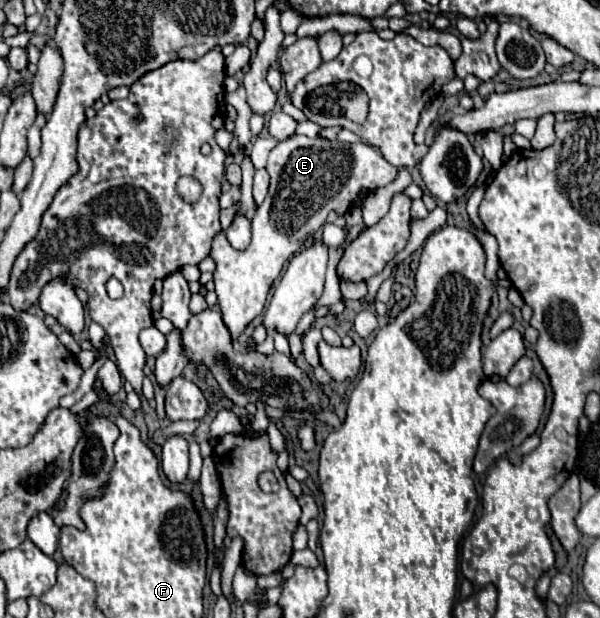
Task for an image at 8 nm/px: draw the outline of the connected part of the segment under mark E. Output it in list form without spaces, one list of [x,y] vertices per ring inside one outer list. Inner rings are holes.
[[[304,135],[280,141],[280,145],[268,155],[266,169],[270,173],[270,191],[268,191],[266,199],[262,201],[262,205],[258,205],[256,215],[252,219],[252,243],[248,245],[248,249],[234,251],[234,255],[218,259],[218,257],[214,257],[214,239],[212,239],[210,257],[216,261],[216,269],[212,273],[214,285],[216,285],[216,295],[218,295],[218,303],[220,303],[226,327],[230,329],[234,339],[246,329],[246,325],[254,317],[258,317],[264,311],[270,287],[278,279],[284,263],[288,263],[288,259],[292,255],[302,251],[302,245],[306,243],[308,235],[316,233],[326,223],[328,213],[334,211],[338,215],[344,215],[352,207],[352,203],[360,191],[372,193],[372,191],[388,185],[390,181],[394,181],[394,177],[398,173],[396,167],[392,167],[388,161],[384,161],[376,153],[376,149],[364,141],[340,143],[340,141],[328,141],[328,139],[318,139],[318,137],[310,141],[310,137],[304,137]],[[280,205],[308,205],[308,211],[302,211],[302,209],[294,211],[294,209],[286,209]]]

